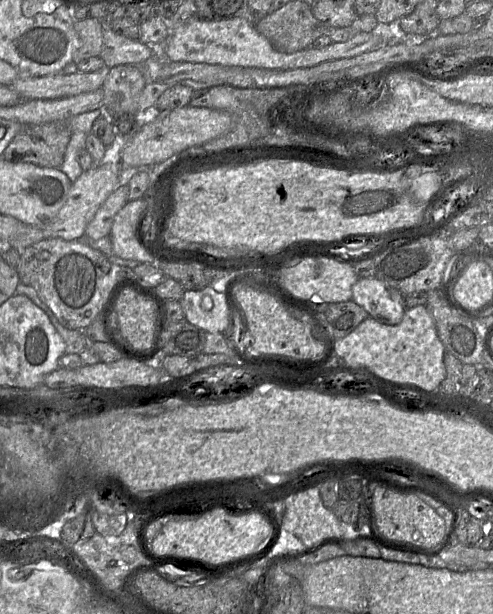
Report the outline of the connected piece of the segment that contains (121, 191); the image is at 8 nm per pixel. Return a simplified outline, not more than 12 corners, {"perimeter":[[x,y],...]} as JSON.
{"perimeter":[[118,185],[86,226],[85,237],[108,237],[115,215],[128,201]]}

